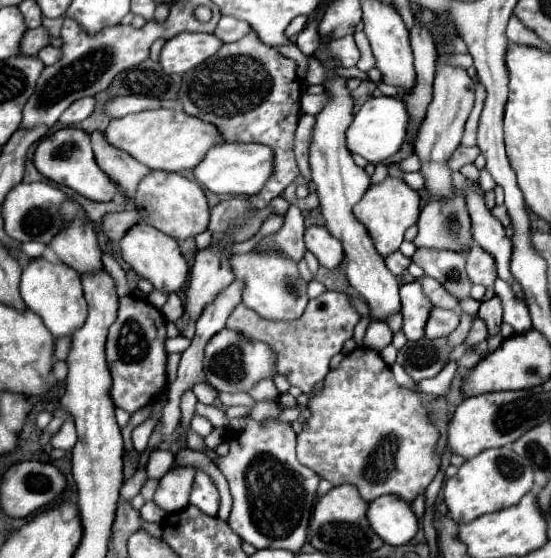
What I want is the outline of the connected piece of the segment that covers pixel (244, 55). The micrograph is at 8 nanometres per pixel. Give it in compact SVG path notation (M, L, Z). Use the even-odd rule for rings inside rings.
M251 33L235 43L225 43L219 53L215 53L205 63L187 71L181 79L181 87L177 93L179 101L183 103L185 113L213 123L221 131L225 141L229 141L229 143L233 143L233 141L235 143L263 143L263 145L273 147L275 171L273 171L267 187L261 193L249 197L251 205L257 209L267 207L269 201L273 197L281 195L281 191L287 185L291 185L295 181L295 177L299 175L299 167L297 167L295 153L293 153L293 137L295 137L299 111L301 111L301 83L299 83L299 77L295 71L297 71L297 63L293 59L279 55L277 49L265 45L255 33Z

